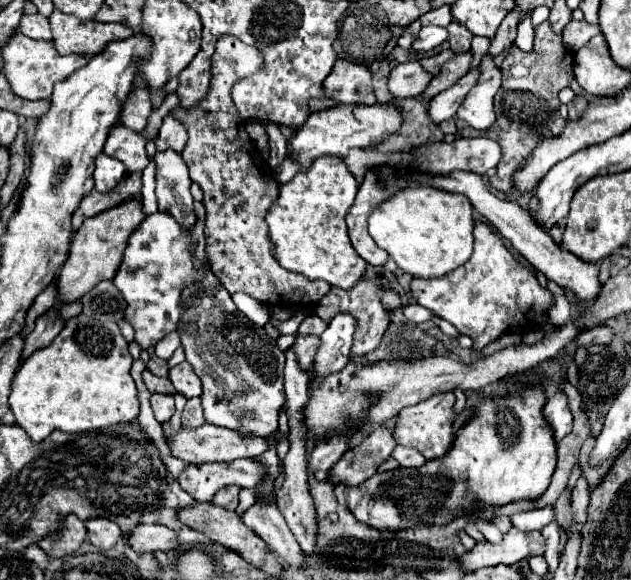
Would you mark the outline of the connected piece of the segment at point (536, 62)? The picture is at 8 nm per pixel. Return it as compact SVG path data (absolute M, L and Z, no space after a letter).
M544 21L540 27L536 27L536 39L532 53L520 51L516 45L512 45L500 65L502 69L502 87L494 97L494 109L496 109L496 123L494 127L486 131L476 131L472 127L458 127L458 131L464 137L490 137L496 139L502 147L502 159L498 163L498 173L490 177L490 185L494 189L500 189L508 193L512 189L512 175L520 167L522 159L542 141L550 139L554 135L562 133L564 119L558 113L560 99L558 91L570 85L574 57L562 43L562 35L554 35L548 27L548 21Z

